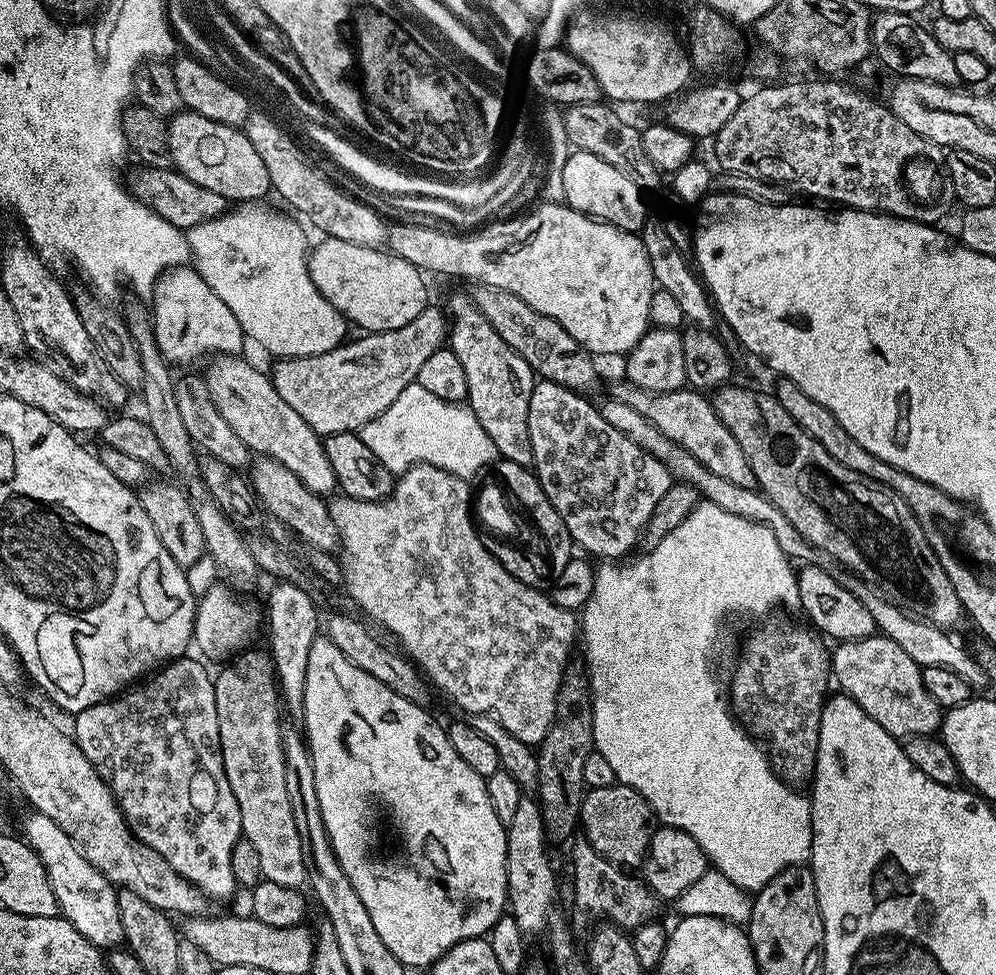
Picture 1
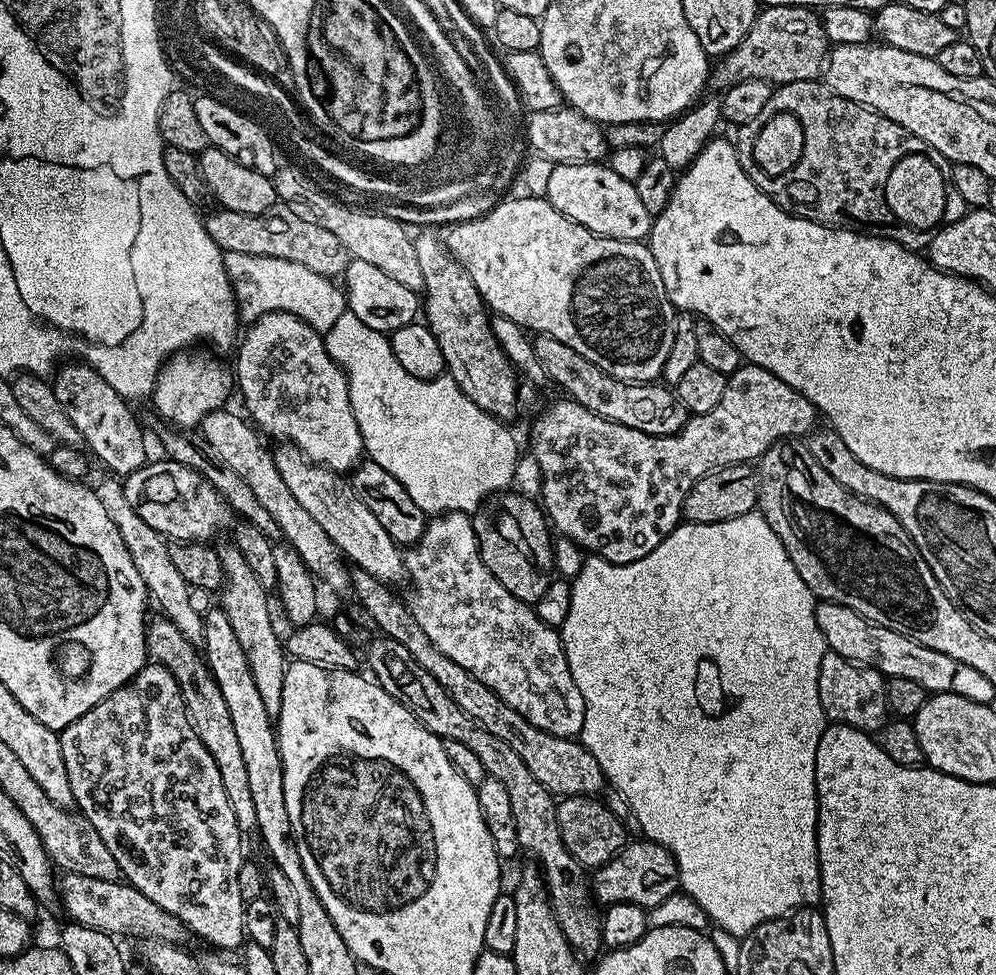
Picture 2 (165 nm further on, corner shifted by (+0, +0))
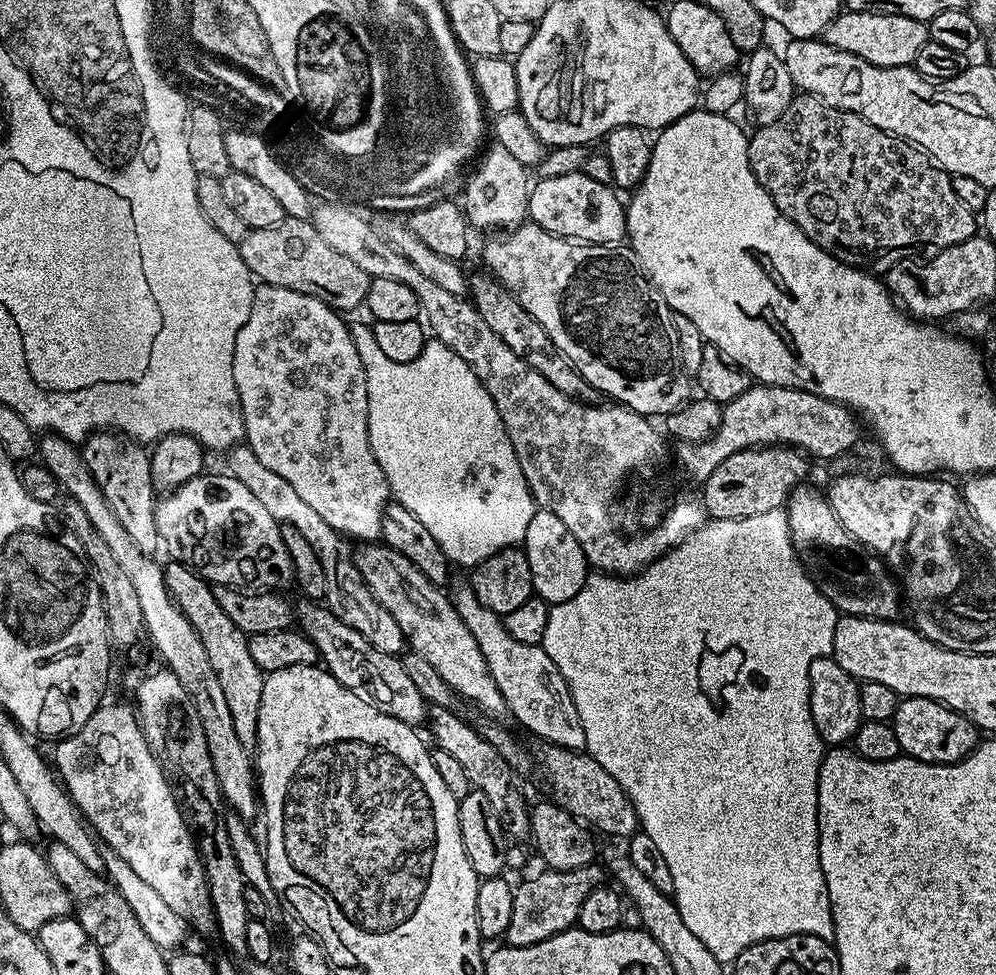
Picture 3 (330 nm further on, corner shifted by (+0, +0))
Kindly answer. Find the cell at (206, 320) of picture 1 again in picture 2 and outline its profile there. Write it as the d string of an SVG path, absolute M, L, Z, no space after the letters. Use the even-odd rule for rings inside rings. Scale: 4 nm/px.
M185 350L169 356L156 375L156 389L150 397L150 403L156 407L164 422L181 430L195 429L206 414L225 407L232 392L234 396L233 369L204 352L196 351L200 350Z

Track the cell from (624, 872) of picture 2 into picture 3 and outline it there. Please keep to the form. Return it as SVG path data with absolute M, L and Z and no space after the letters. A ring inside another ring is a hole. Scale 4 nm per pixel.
M593 862L578 870L543 870L533 880L524 880L514 888L514 911L510 917L510 926L503 939L513 948L525 948L531 944L542 942L554 934L562 934L567 928L576 924L578 914L582 910L582 902L586 902L586 894L601 887L605 869Z

